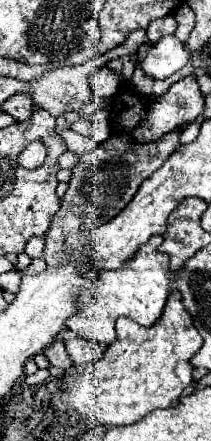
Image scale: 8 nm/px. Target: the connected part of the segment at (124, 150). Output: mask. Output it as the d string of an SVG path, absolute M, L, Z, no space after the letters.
M121 80L121 86L113 96L113 106L111 106L111 122L113 122L111 138L103 140L95 150L81 156L79 162L73 166L71 170L73 174L69 180L69 188L63 196L61 208L53 216L51 226L43 236L45 238L43 258L47 264L53 266L57 264L59 258L63 258L63 252L73 252L73 248L79 248L81 242L75 236L79 230L91 230L115 218L137 194L141 182L147 176L151 176L157 168L161 168L161 164L177 150L179 136L185 130L185 126L177 126L173 132L147 144L139 144L133 138L135 126L143 122L147 114L149 114L149 100L139 92L135 92L129 82Z

